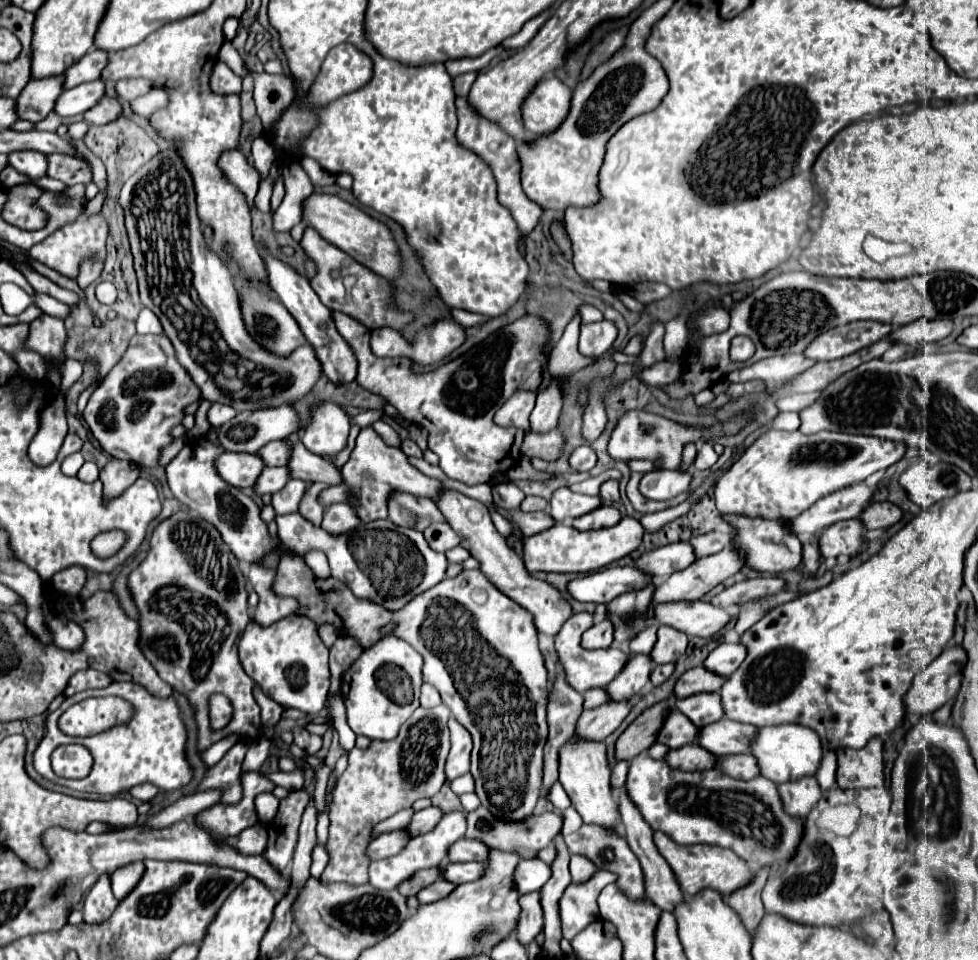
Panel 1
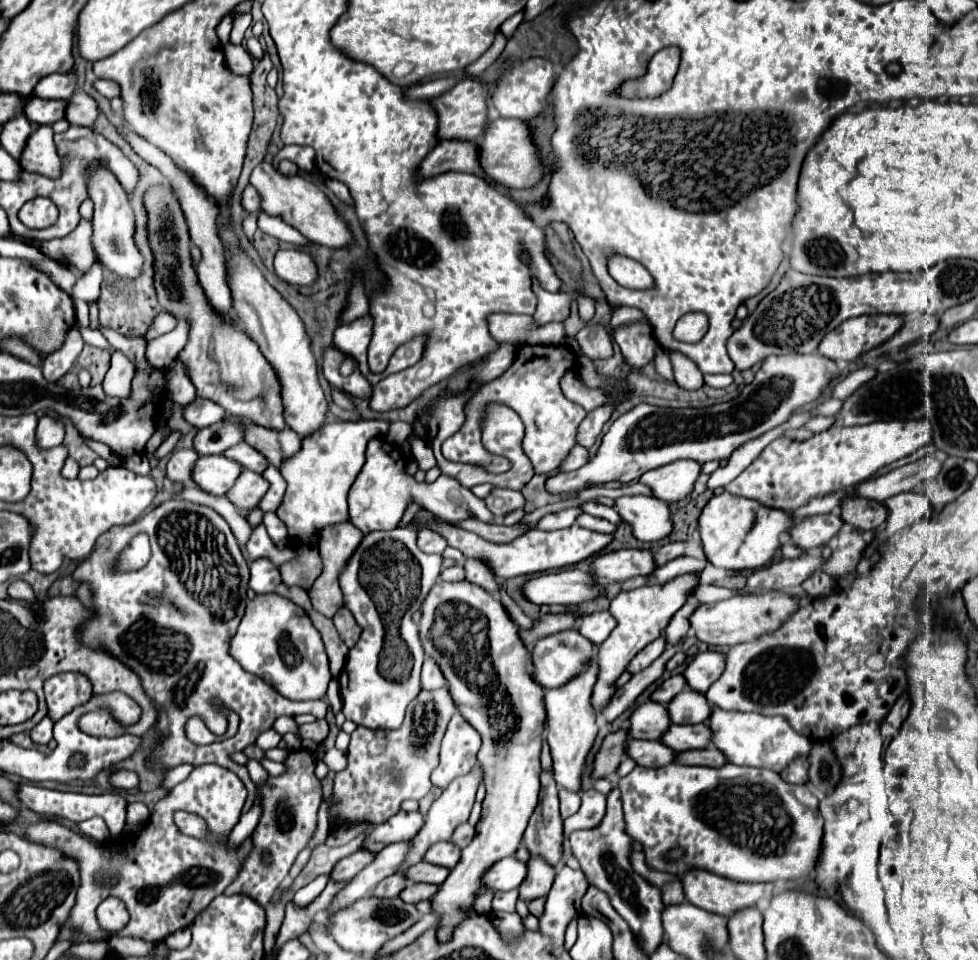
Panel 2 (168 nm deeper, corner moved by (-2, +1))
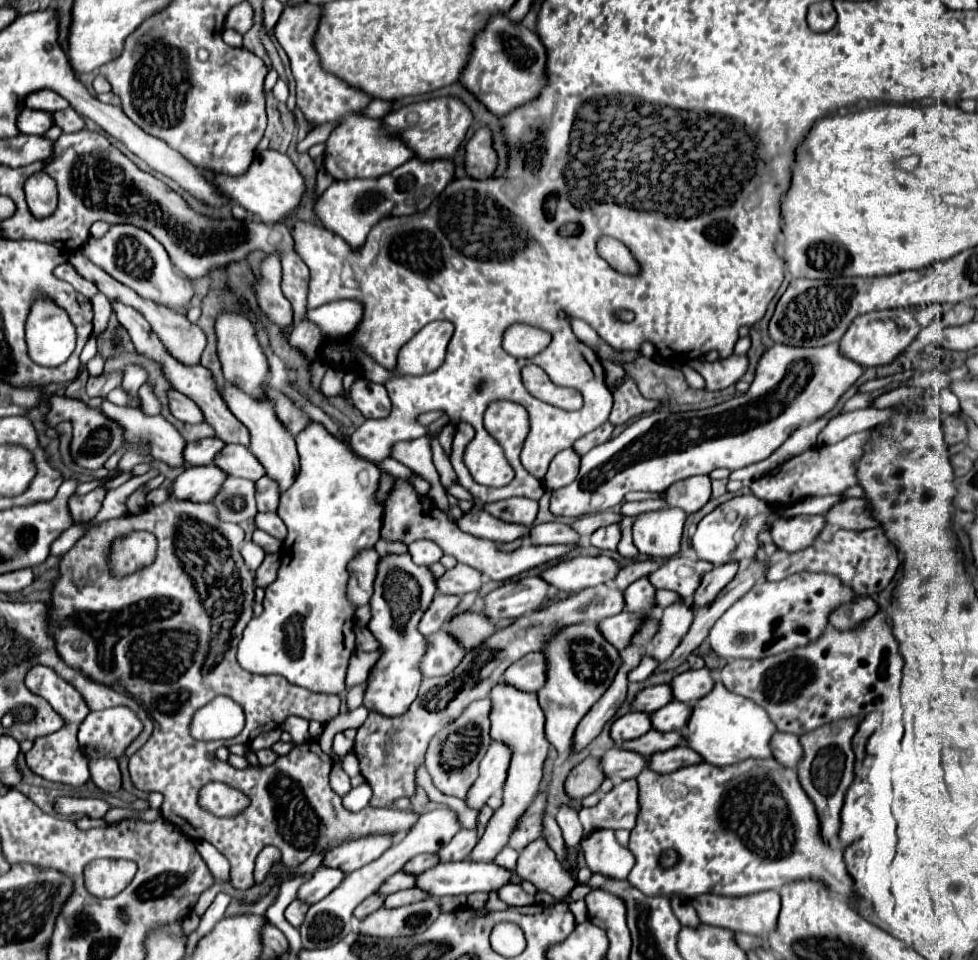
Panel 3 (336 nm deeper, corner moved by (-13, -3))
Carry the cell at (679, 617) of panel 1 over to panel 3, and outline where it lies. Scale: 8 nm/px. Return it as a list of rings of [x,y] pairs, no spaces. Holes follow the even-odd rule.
[[[802,572],[780,582],[762,582],[748,590],[718,618],[708,634],[708,642],[712,650],[726,660],[764,658],[768,654],[792,650],[794,646],[804,646],[822,634],[828,626],[830,610],[834,610],[842,598],[850,598],[850,594],[852,590],[830,574]]]

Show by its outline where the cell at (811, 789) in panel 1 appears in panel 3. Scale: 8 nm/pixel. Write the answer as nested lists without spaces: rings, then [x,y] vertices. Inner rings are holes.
[[[778,732],[778,738],[774,738],[774,758],[790,770],[798,768],[798,762],[802,760],[804,750],[800,746],[800,740],[794,734]]]

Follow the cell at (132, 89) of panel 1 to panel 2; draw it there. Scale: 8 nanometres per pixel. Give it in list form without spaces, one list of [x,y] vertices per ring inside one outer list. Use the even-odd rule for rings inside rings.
[[[95,80],[93,86],[95,86],[95,90],[97,90],[99,94],[103,94],[105,98],[115,98],[115,96],[119,96],[119,86],[117,86],[115,82],[111,82],[111,80]]]

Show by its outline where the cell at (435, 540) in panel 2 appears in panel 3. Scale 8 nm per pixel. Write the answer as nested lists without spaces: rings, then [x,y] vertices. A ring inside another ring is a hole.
[[[418,540],[418,542],[412,542],[408,546],[414,562],[422,564],[422,566],[430,566],[434,562],[440,562],[440,558],[444,556],[442,548],[436,544],[436,542],[430,542],[430,540]]]

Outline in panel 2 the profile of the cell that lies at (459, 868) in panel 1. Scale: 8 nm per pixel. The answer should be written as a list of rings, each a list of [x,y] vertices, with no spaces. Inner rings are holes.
[[[419,862],[419,864],[403,870],[403,876],[407,878],[407,882],[429,882],[429,884],[437,884],[437,886],[441,886],[445,882],[447,874],[449,874],[447,868],[427,864],[427,862]]]

